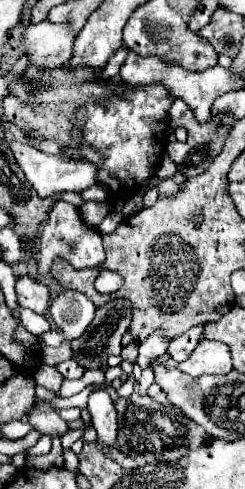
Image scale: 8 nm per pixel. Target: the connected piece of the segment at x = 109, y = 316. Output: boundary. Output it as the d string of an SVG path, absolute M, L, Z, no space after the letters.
M113 300L95 312L85 334L71 342L73 360L83 368L101 368L109 356L121 354L121 336L131 322L131 302Z

